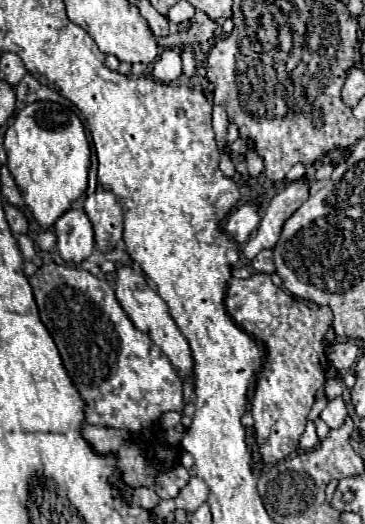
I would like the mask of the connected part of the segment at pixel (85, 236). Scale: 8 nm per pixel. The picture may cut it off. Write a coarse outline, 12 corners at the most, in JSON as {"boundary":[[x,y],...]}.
{"boundary":[[69,209],[53,225],[67,265],[83,263],[95,249],[83,209]]}

